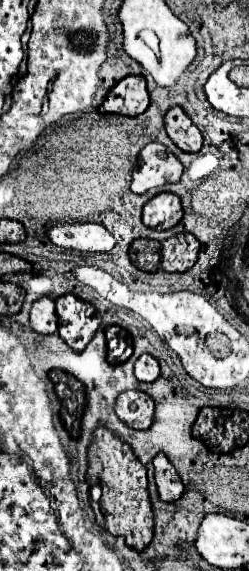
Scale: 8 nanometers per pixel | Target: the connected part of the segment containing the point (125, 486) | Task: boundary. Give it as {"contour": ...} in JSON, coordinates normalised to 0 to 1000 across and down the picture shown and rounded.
{"contour":[[[386,750],[353,788],[353,834],[410,851],[410,872],[369,879],[386,914],[450,939],[490,939],[506,956],[570,967],[618,939],[618,897],[594,865],[594,837],[578,816],[530,795],[530,785],[466,767],[434,750]]]}

